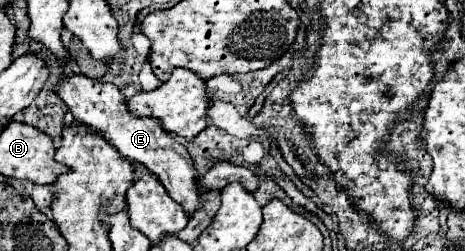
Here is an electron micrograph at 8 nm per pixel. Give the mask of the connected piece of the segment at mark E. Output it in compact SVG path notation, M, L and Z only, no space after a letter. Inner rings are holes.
M74 74L72 78L60 80L54 86L54 92L62 98L62 102L70 108L72 116L102 132L106 140L128 160L144 164L152 174L160 178L164 188L168 190L170 198L174 198L178 204L182 204L184 212L192 216L192 212L198 206L198 186L196 186L196 168L188 156L188 150L178 144L166 130L162 130L160 122L156 118L138 118L130 114L126 108L126 98L120 94L120 90L114 84L102 84L98 80L90 80L82 74Z

